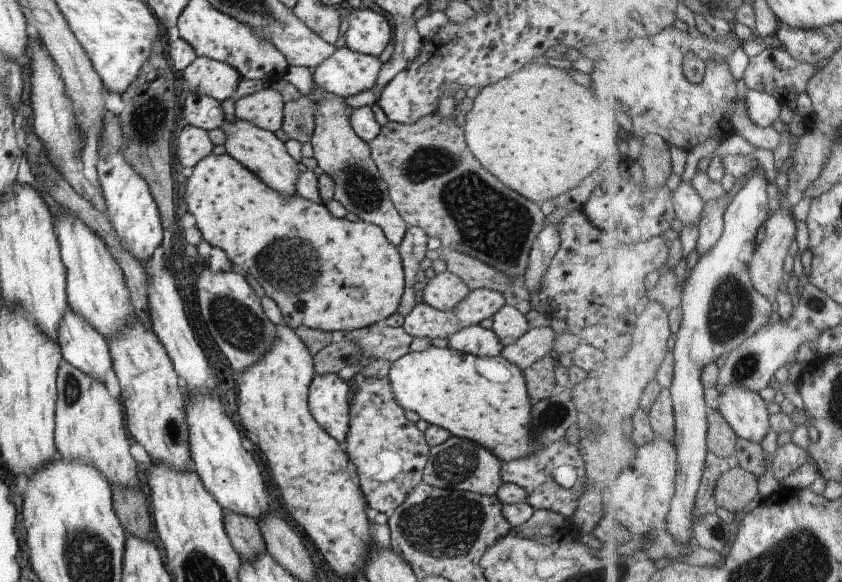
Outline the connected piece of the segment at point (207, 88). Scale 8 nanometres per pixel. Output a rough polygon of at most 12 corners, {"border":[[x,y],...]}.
{"border":[[197,57],[181,76],[190,91],[220,103],[242,80],[226,62]]}

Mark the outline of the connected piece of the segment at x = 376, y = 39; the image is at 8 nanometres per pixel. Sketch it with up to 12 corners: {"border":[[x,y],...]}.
{"border":[[354,9],[342,35],[349,50],[378,57],[392,28],[382,14]]}

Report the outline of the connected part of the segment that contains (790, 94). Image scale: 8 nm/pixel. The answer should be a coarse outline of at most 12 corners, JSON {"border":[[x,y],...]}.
{"border":[[767,48],[744,77],[784,104],[809,93],[819,72],[789,49]]}

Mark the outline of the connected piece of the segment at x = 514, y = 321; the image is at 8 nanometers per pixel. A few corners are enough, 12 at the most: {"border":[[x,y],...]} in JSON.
{"border":[[504,305],[492,316],[492,330],[504,345],[528,332],[526,315]]}

